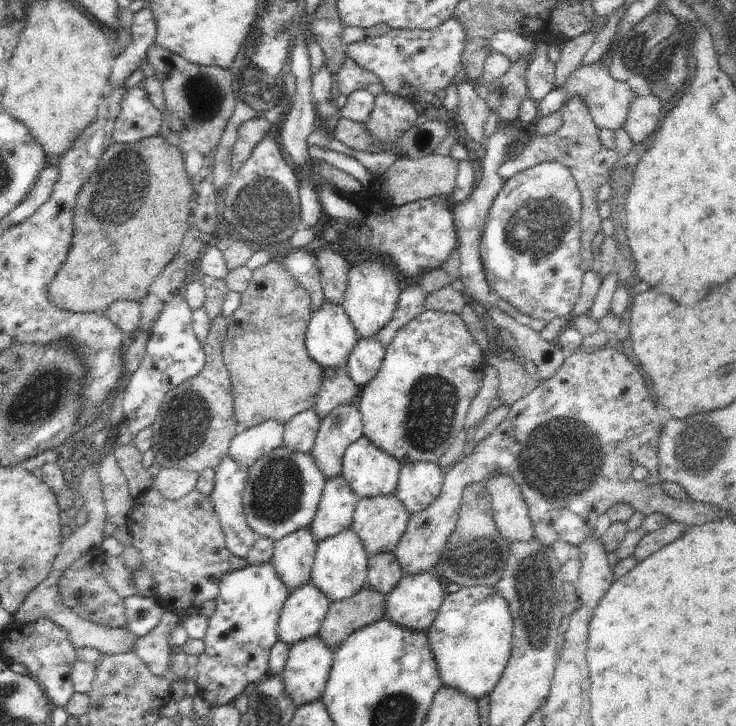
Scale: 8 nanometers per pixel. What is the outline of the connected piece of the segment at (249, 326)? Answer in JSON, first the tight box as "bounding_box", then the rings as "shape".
{"bounding_box":[222,260,324,435],"shape":[[[272,260],[253,270],[249,285],[241,293],[240,306],[227,318],[228,328],[222,349],[224,364],[230,372],[238,435],[270,419],[285,426],[297,414],[312,409],[316,404],[324,369],[308,356],[305,345],[311,313],[310,293],[286,270],[280,260]]]}

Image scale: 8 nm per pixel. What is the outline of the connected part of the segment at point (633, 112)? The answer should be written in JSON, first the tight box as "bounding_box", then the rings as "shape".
{"bounding_box":[624,93,663,145],"shape":[[[652,93],[648,96],[638,95],[634,99],[624,129],[633,145],[651,140],[660,125],[662,108],[663,103]]]}

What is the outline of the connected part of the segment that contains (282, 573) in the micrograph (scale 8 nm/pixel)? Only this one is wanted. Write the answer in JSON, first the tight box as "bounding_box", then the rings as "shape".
{"bounding_box":[270,528,317,593],"shape":[[[309,528],[297,530],[275,542],[270,561],[289,593],[309,582],[316,549],[317,542]]]}

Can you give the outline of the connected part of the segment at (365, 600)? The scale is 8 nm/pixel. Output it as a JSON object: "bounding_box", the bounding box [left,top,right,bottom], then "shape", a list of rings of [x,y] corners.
{"bounding_box":[318,586,385,652],"shape":[[[364,586],[349,599],[331,602],[318,636],[334,652],[355,630],[373,625],[384,617],[385,598]]]}

